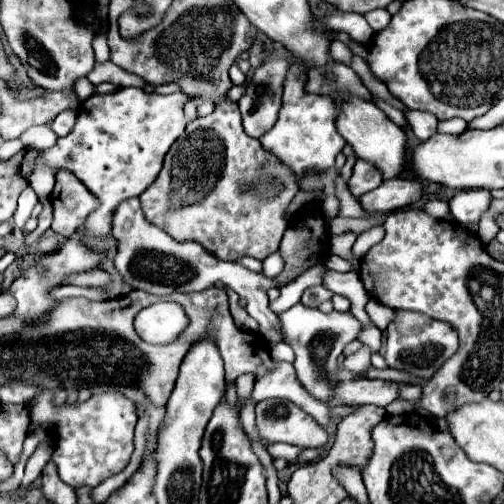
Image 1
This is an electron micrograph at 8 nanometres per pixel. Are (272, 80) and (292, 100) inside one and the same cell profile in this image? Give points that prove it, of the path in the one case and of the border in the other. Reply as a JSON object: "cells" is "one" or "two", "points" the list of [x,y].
{"cells":"two","points":[[259,139],[273,128],[281,111],[283,82],[287,77],[290,61]]}

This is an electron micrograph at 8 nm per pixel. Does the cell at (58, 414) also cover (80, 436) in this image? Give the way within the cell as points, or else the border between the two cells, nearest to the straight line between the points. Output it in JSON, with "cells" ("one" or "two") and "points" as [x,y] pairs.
{"cells":"one","points":[[72,420]]}

